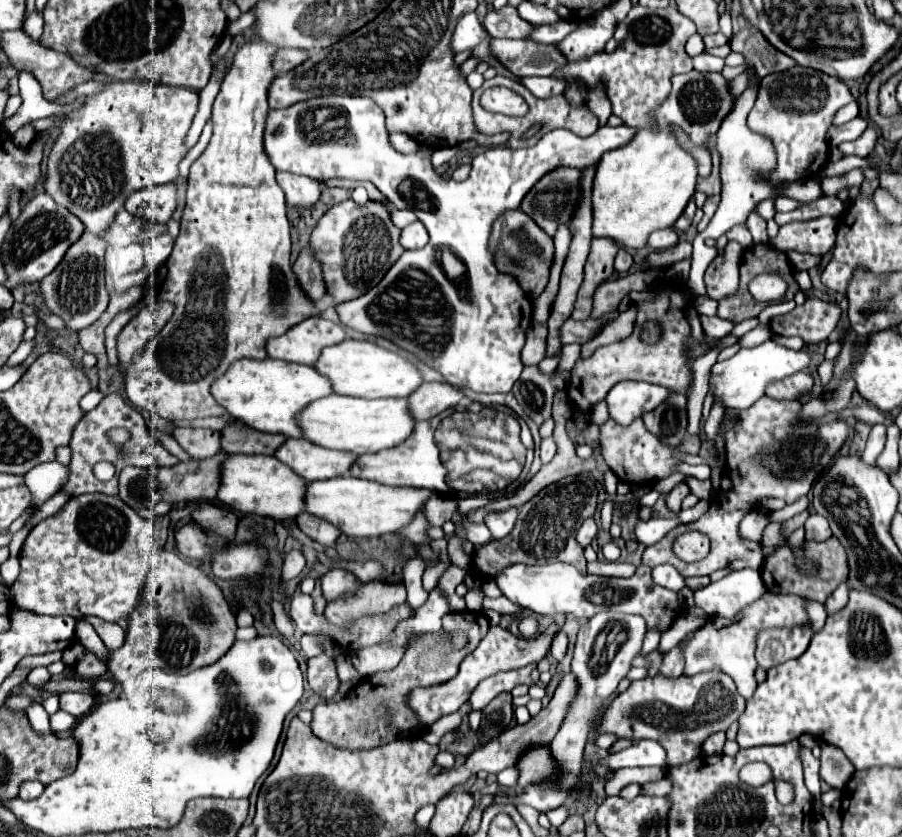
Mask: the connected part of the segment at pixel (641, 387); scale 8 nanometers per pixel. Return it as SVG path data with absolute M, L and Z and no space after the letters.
M621 381L605 397L609 405L609 415L619 425L629 425L633 419L641 417L645 411L653 411L665 401L669 389L651 385L645 381Z

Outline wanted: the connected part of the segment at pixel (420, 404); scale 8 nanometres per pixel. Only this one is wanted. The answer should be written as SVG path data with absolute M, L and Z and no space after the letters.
M423 383L413 395L409 395L409 409L417 421L431 419L455 405L459 405L465 395L449 383Z

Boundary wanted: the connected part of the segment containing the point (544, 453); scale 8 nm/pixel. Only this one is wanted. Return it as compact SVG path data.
M553 437L543 439L543 443L541 443L541 461L543 461L543 463L549 463L549 461L553 459L555 451L557 451L557 445L555 445Z

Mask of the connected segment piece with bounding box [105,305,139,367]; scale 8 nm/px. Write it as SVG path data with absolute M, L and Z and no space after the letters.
M135 305L135 307L131 307L129 311L123 311L123 313L119 313L113 321L111 321L111 325L107 327L107 331L105 331L105 335L107 335L107 341L105 341L105 345L107 345L107 355L109 355L109 363L111 365L119 365L119 359L117 359L117 337L119 337L119 333L123 331L123 327L129 323L129 317L135 317L135 313L139 311L139 307Z

